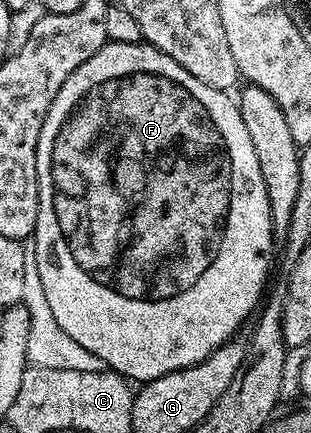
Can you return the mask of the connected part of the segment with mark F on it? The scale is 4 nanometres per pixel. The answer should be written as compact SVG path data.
M109 41L101 50L94 52L94 56L90 56L90 60L86 60L86 64L82 64L82 68L78 68L66 84L62 84L58 96L54 96L54 104L50 104L50 112L38 136L36 167L40 203L34 237L38 271L47 301L59 327L87 351L100 357L107 369L124 375L133 383L143 384L198 364L222 344L237 337L239 330L236 329L248 317L251 319L261 305L269 285L268 269L272 266L274 243L270 196L266 196L266 180L262 176L262 168L258 168L258 152L254 152L250 132L246 132L246 124L242 124L237 99L231 93L210 88L210 84L202 84L198 76L190 76L182 64L158 48L143 41L134 44Z

